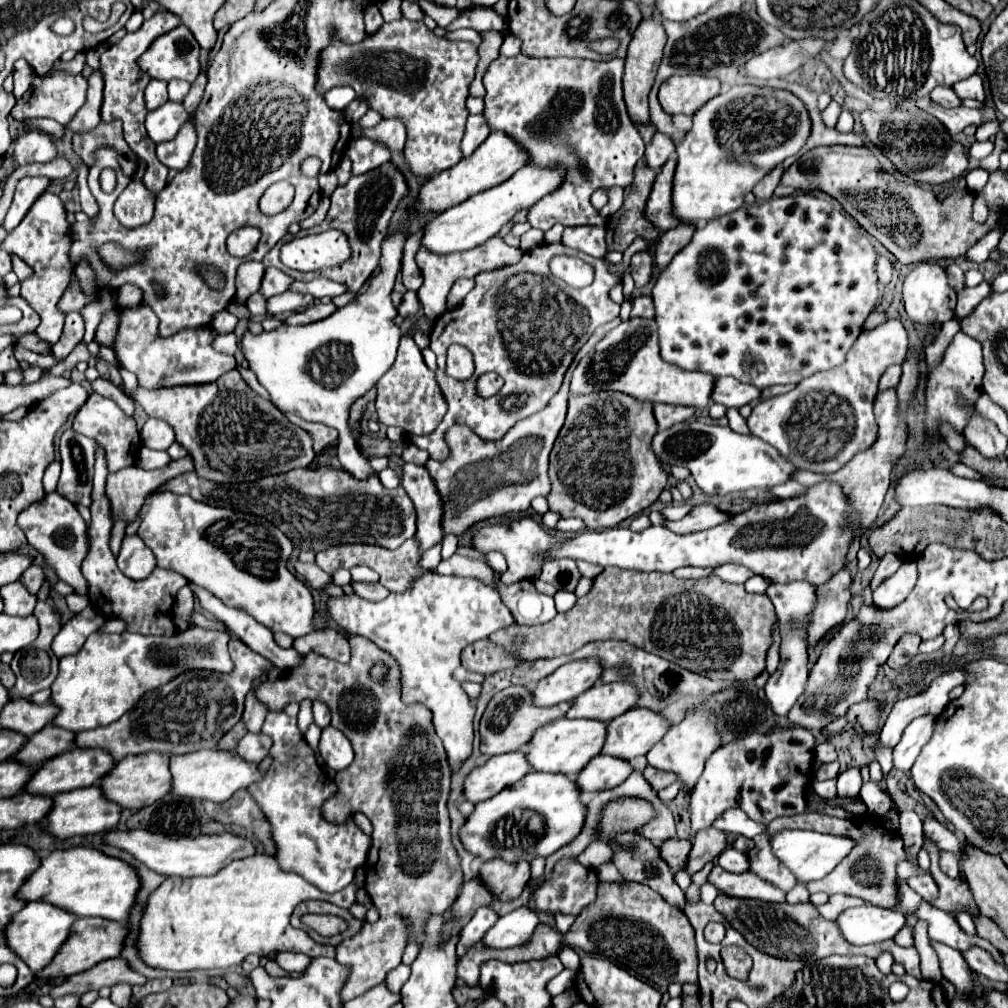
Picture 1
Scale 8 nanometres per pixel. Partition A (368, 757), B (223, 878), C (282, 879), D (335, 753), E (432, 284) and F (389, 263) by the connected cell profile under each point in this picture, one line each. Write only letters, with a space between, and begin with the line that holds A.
A
B C
D
E
F

